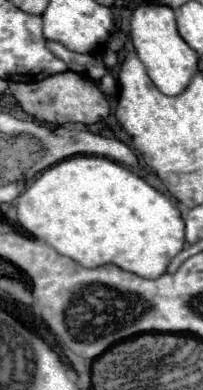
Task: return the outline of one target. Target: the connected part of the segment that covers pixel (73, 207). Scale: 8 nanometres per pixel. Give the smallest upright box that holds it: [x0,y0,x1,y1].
[16,155,184,279]

